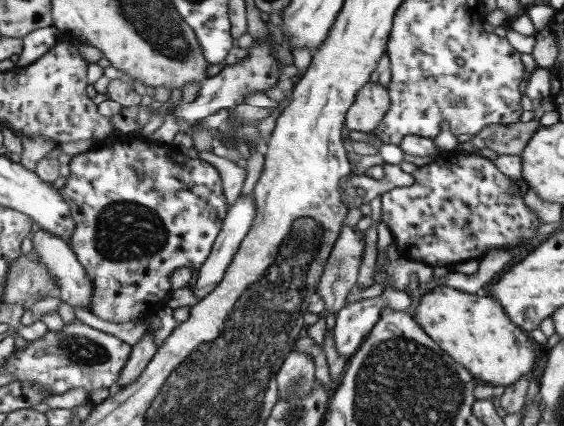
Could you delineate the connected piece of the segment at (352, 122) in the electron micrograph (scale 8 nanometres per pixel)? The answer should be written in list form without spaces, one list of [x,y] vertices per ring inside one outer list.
[[[369,81],[357,94],[357,99],[349,110],[345,121],[349,132],[369,134],[371,130],[375,131],[390,109],[389,99],[385,88]]]

